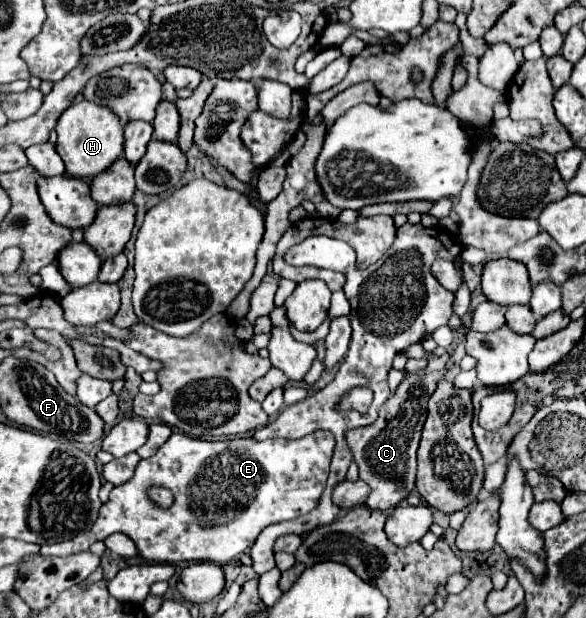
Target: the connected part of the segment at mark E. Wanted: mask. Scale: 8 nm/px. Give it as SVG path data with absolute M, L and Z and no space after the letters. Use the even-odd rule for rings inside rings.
M172 433L170 439L150 457L142 459L130 481L110 491L110 501L100 507L98 521L90 531L77 533L74 539L46 545L40 553L46 555L70 555L89 550L94 541L104 540L111 529L128 535L138 547L138 556L154 563L180 563L180 561L212 561L224 565L242 555L258 537L258 533L270 525L286 519L296 519L318 505L322 489L328 479L328 465L334 449L334 437L330 433L312 433L298 441L288 439L230 439L230 441L200 441L190 439L184 433ZM162 487L172 491L174 503L164 509L150 501L148 491Z

